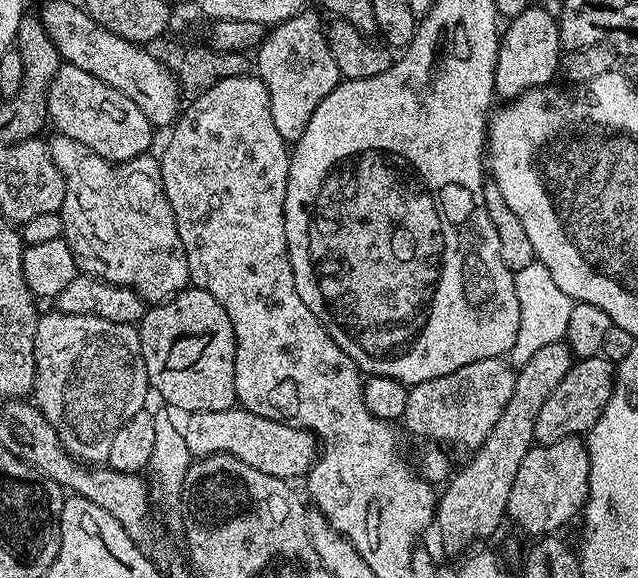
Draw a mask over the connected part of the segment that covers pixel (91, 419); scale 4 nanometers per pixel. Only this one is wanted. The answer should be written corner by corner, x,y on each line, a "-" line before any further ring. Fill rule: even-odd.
50,310
46,316
44,313
38,319
37,329
35,330
35,370
37,373
35,374
32,395
35,397
37,407
47,418
47,422
51,422
51,426
55,426
55,434
59,434
59,442
68,450
69,455
75,460
80,460
82,464
90,466
101,466
108,461
111,454
111,441
115,439
119,426
123,426
123,422
127,422
127,418
131,418
136,412
142,411
146,407
145,399
151,396
147,370
141,353
140,331
131,324
107,322
107,318
88,316
87,314
63,314
56,310

